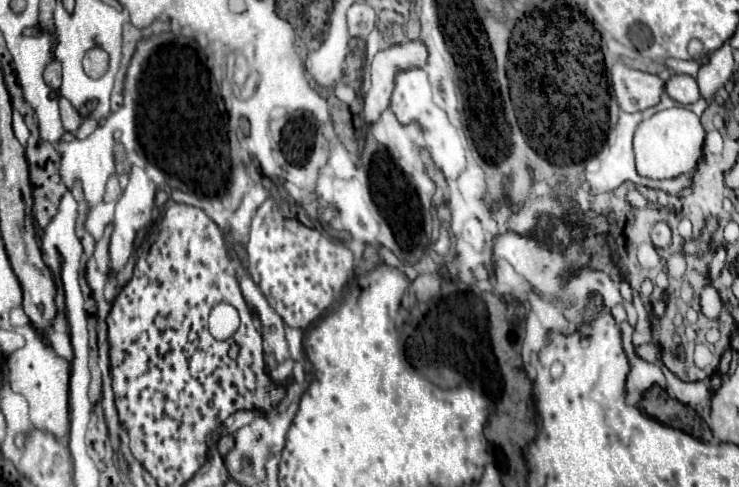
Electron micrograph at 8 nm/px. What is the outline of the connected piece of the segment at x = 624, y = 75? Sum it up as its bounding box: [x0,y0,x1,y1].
[610,63,666,113]

